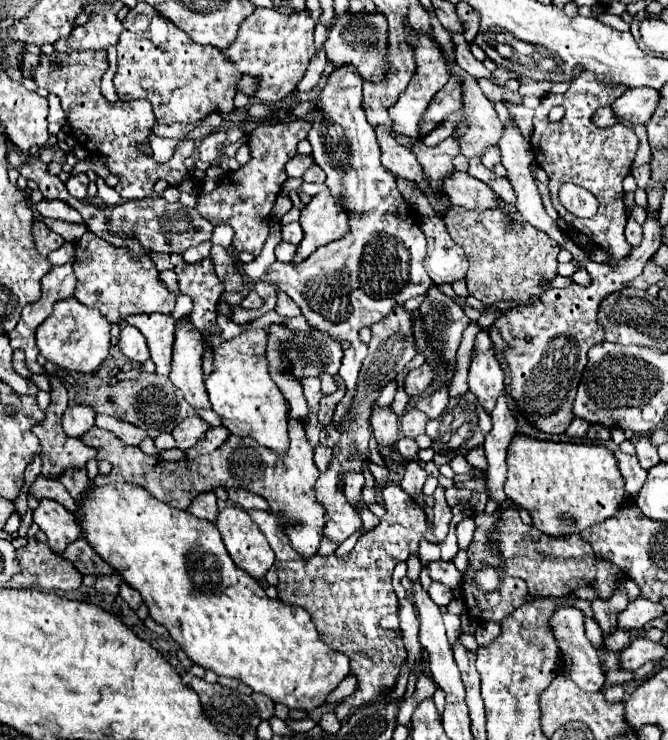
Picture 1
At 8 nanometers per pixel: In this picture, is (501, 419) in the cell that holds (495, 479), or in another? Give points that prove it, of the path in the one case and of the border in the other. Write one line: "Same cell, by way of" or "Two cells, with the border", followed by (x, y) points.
Same cell, by way of (495, 457)

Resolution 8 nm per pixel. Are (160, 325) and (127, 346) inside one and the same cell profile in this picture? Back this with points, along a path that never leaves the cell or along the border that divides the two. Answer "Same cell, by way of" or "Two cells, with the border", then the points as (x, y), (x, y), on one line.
Two cells, with the border (128, 325), (134, 326), (134, 328), (138, 328), (138, 330), (142, 332), (144, 338), (147, 340), (147, 345), (150, 351), (151, 358)

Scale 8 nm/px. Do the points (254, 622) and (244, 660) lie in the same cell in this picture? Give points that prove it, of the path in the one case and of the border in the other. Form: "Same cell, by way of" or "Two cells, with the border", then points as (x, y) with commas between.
Same cell, by way of (253, 641)

